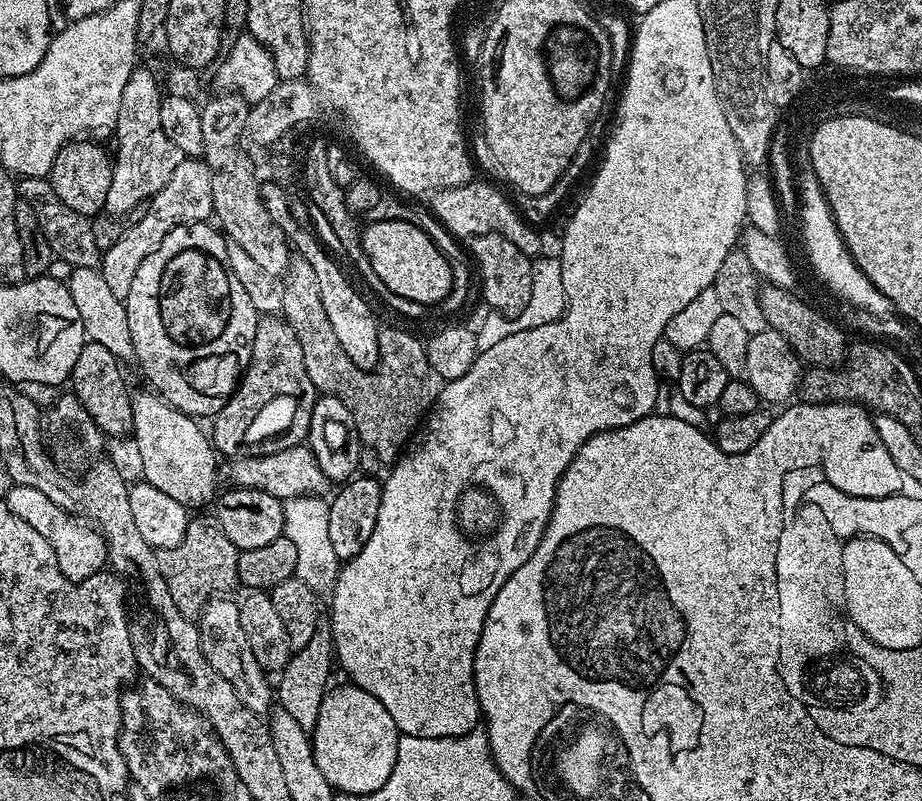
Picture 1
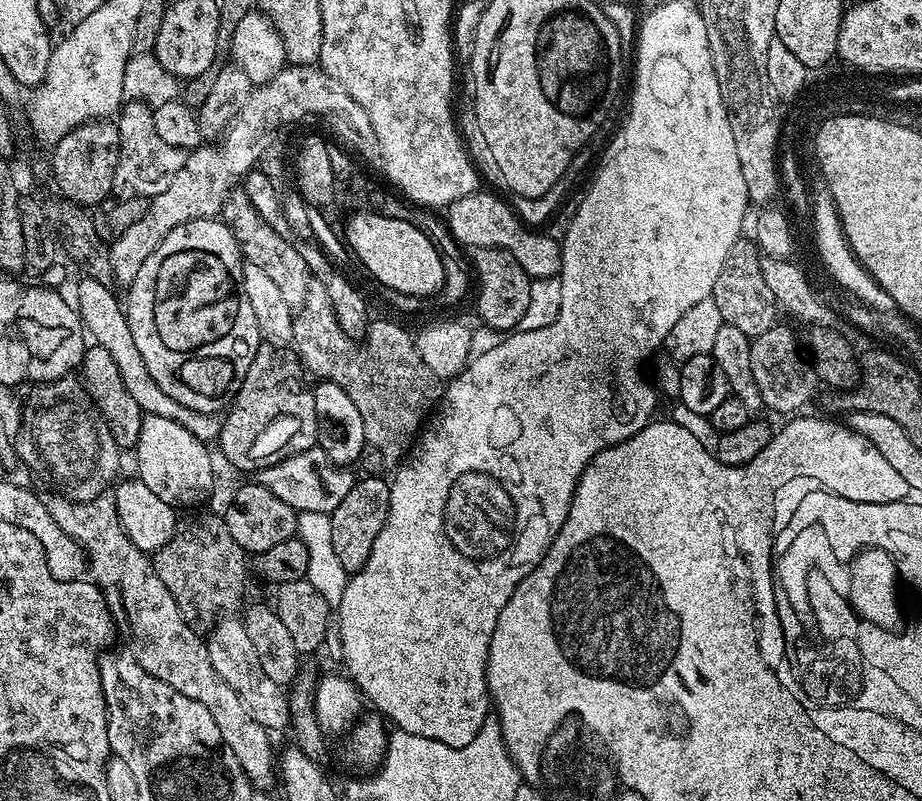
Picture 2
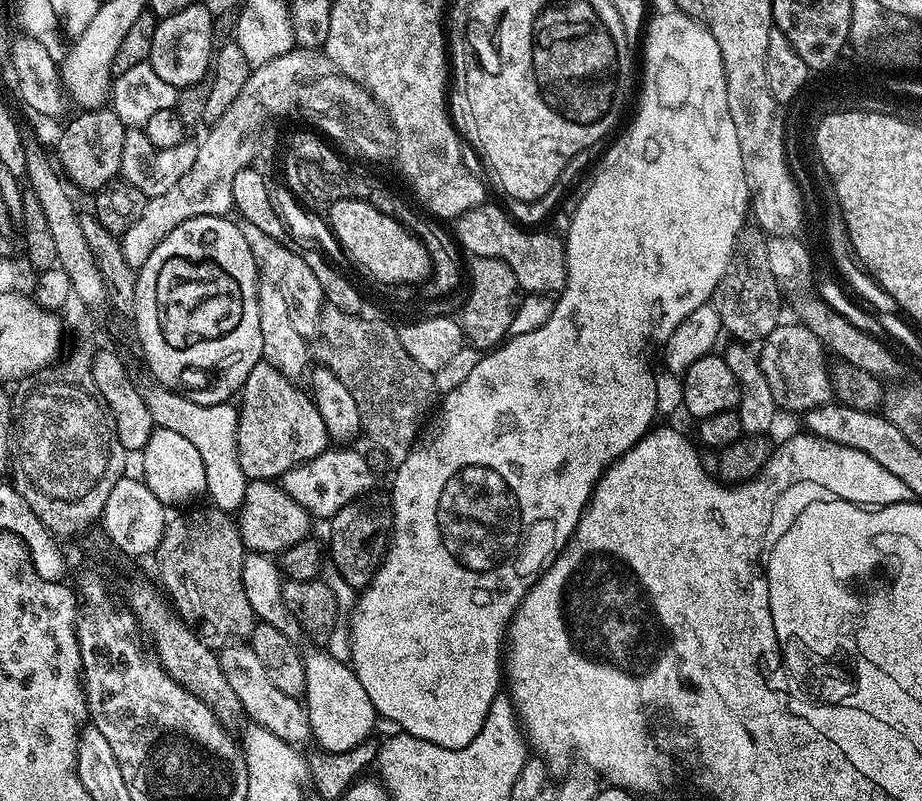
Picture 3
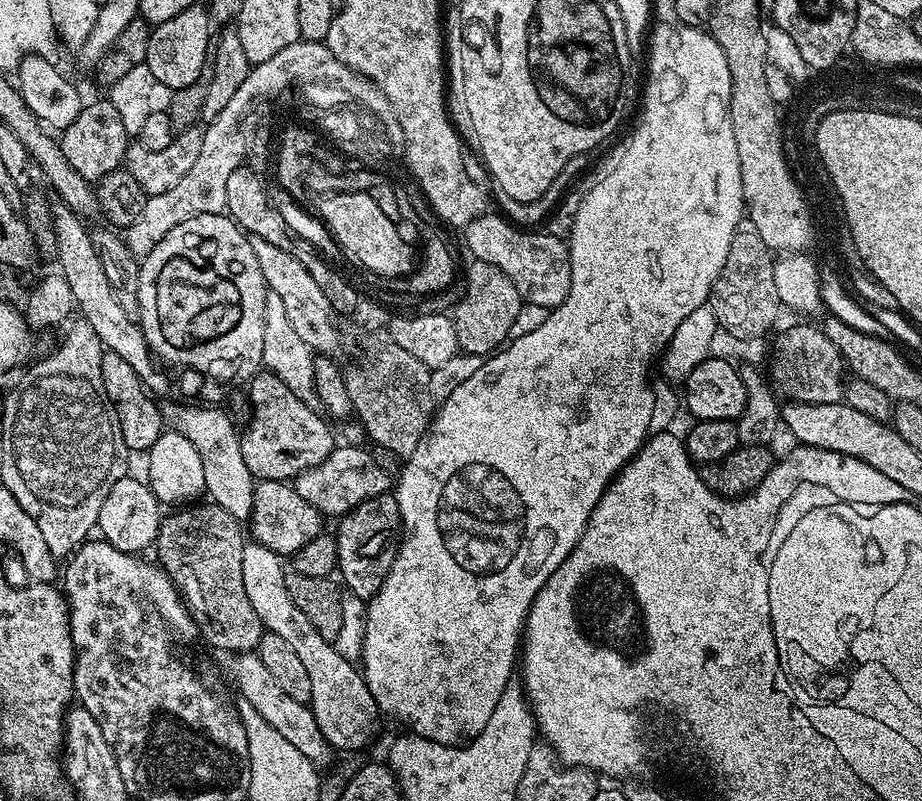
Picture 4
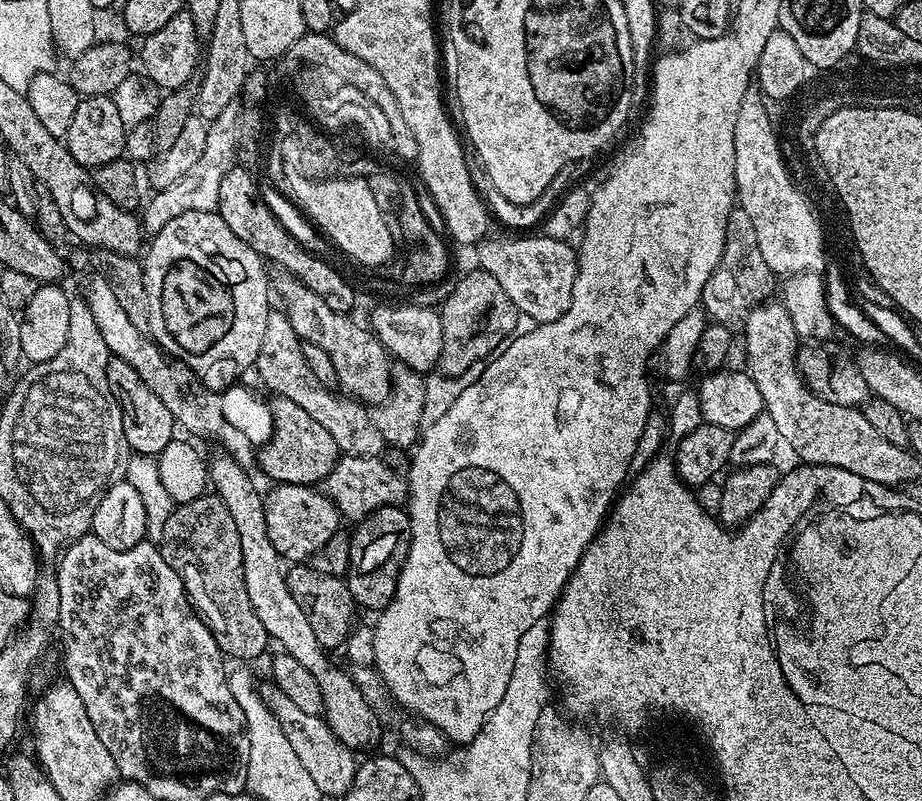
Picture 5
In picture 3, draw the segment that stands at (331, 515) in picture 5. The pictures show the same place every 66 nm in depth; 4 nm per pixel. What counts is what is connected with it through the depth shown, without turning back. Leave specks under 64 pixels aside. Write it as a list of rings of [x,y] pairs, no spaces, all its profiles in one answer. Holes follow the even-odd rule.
[[[271,480],[248,481],[245,500],[242,502],[238,511],[238,527],[244,547],[249,553],[282,553],[290,546],[309,539],[311,532],[308,531],[311,530],[312,524],[314,525],[313,517],[309,516],[305,508],[298,506],[298,502],[294,502],[294,498],[290,498],[290,494],[286,494],[286,490],[282,490],[279,483]]]

